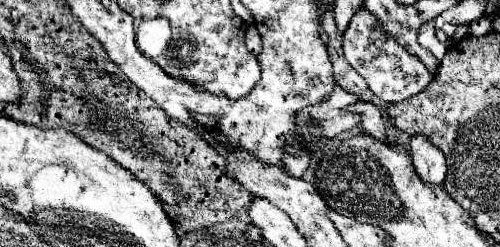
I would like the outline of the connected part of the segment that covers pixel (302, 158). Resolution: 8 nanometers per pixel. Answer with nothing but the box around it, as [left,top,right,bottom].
[283,150,309,178]

